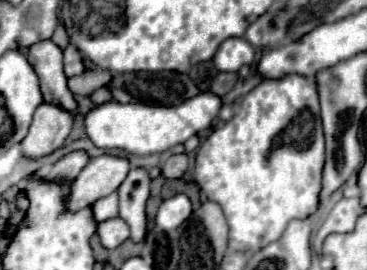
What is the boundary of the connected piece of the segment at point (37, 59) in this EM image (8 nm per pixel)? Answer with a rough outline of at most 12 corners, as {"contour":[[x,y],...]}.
{"contour":[[52,40],[28,48],[48,104],[72,116],[78,102],[62,70],[62,48]]}

